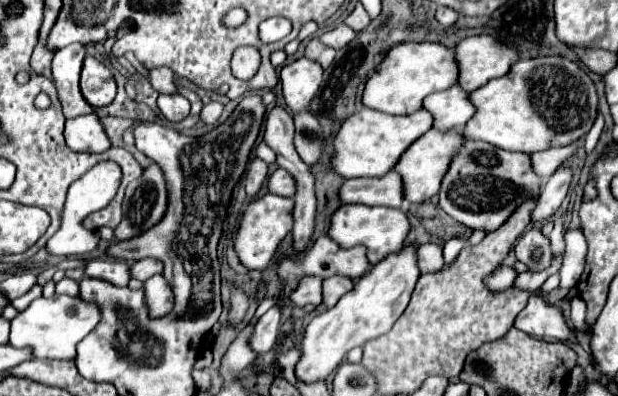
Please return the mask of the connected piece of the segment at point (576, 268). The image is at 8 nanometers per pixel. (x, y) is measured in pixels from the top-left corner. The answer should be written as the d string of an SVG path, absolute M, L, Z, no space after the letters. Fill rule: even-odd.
M567 229L565 231L565 261L563 267L559 269L561 277L561 289L571 289L577 285L583 267L585 267L585 253L587 253L587 243L585 237L579 229Z

